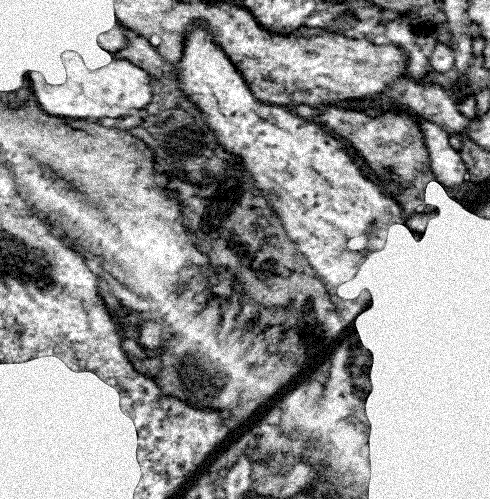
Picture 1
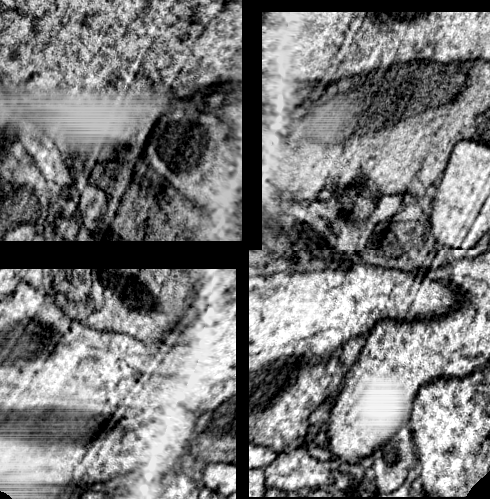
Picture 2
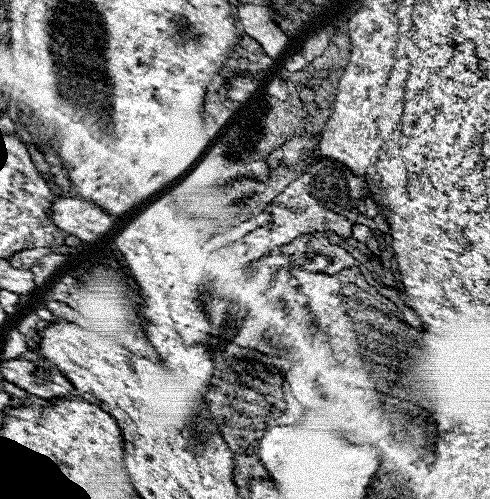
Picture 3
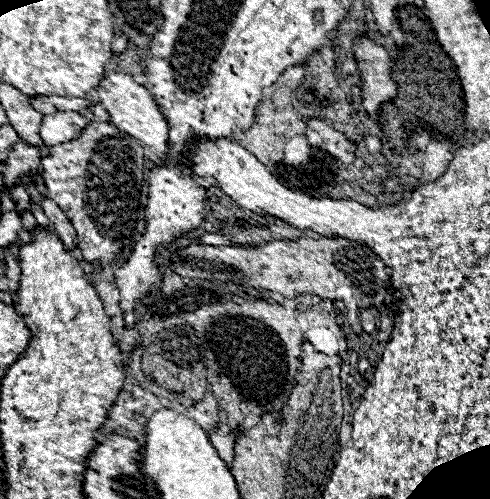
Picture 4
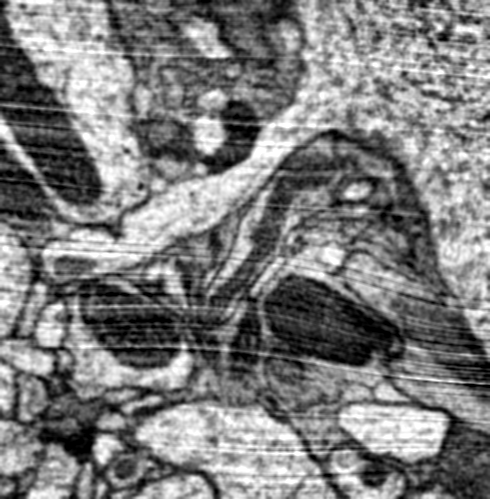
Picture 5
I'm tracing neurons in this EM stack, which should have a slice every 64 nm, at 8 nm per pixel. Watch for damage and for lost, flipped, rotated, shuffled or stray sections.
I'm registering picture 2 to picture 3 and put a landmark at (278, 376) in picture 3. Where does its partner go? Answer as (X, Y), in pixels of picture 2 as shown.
(390, 224)

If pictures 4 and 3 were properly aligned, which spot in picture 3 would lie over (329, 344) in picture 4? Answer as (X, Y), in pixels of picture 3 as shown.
(334, 269)

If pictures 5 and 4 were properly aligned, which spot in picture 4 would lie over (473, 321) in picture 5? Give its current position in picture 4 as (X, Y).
(342, 474)

